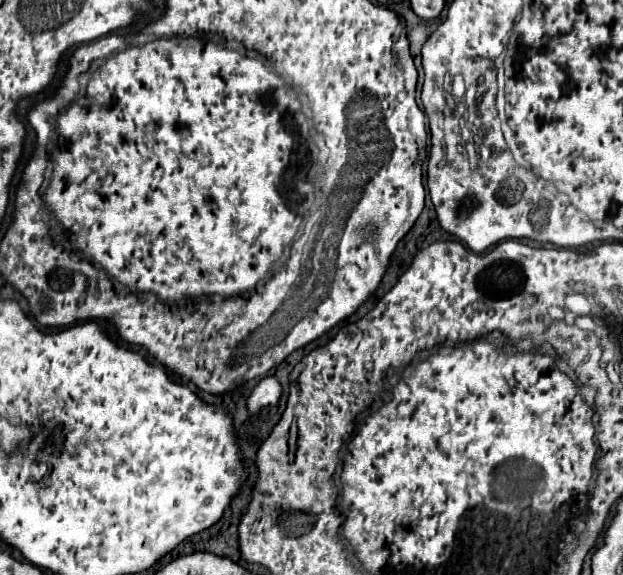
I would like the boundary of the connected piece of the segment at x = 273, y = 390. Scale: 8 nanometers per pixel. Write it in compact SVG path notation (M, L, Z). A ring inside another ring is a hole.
M262 378L260 384L252 390L252 394L246 400L248 414L252 416L258 412L264 412L266 408L272 408L278 402L280 394L282 394L282 388L276 378Z

